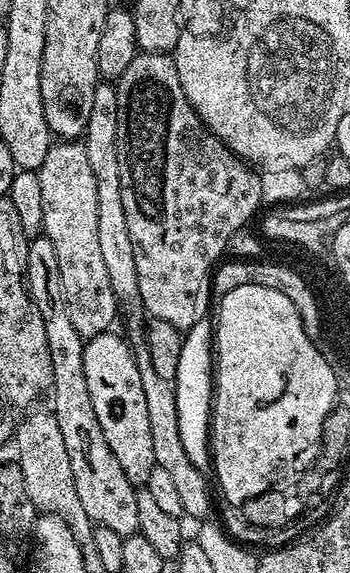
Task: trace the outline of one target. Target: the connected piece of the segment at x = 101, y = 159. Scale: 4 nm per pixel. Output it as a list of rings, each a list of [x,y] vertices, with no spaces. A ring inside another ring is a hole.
[[[98,80],[95,87],[95,100],[91,103],[91,115],[87,115],[87,127],[83,134],[83,144],[87,151],[87,159],[91,162],[91,171],[95,174],[95,187],[99,198],[99,247],[103,254],[103,264],[107,266],[107,276],[111,279],[111,291],[115,291],[115,299],[120,316],[125,317],[127,340],[133,351],[133,358],[139,367],[139,379],[143,379],[143,395],[147,398],[147,419],[151,422],[151,448],[155,450],[155,459],[159,467],[164,467],[171,474],[175,483],[185,517],[205,517],[213,505],[213,497],[209,494],[211,481],[200,473],[191,463],[190,457],[183,447],[182,436],[179,435],[178,408],[175,405],[176,391],[174,382],[161,378],[151,364],[151,351],[145,341],[147,317],[143,307],[143,299],[139,295],[139,270],[135,267],[135,247],[131,247],[131,235],[127,232],[127,215],[123,211],[123,179],[119,179],[119,95],[116,84]]]

